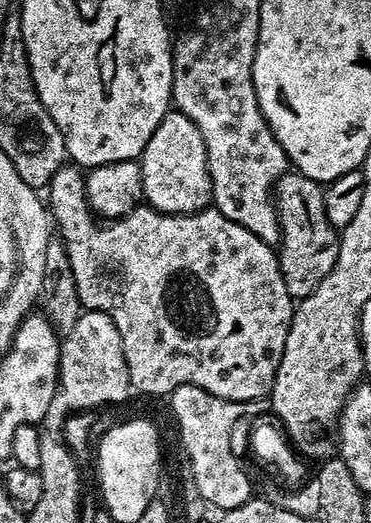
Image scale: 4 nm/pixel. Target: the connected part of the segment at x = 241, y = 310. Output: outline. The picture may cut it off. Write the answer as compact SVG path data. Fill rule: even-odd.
M74 164L63 165L51 178L50 186L46 187L45 202L49 207L54 229L55 226L59 229L58 237L70 255L73 280L76 281L76 294L82 309L105 312L111 317L113 324L117 324L117 332L121 332L121 344L132 387L143 394L169 396L178 386L196 386L209 392L214 398L227 398L230 402L244 404L250 404L254 398L266 399L277 376L277 364L281 364L281 352L285 352L285 336L289 336L291 318L295 314L296 307L293 295L285 288L276 251L268 243L261 241L256 234L249 232L241 224L229 220L220 210L214 208L199 210L195 214L162 214L160 210L152 210L146 204L139 204L128 210L121 218L99 224L103 226L94 226L91 223L92 215L89 213L83 188L84 177L84 171L80 167Z

